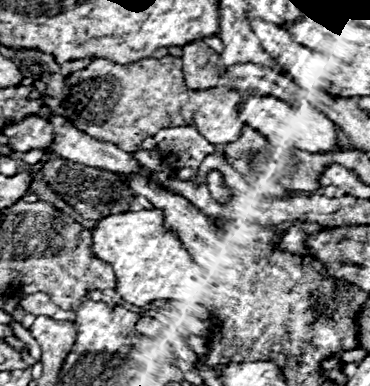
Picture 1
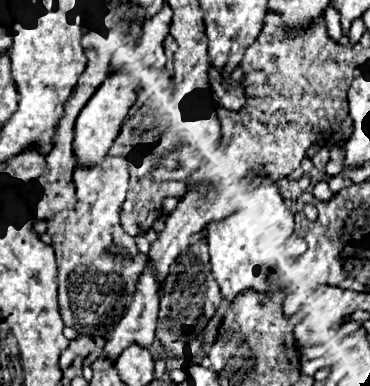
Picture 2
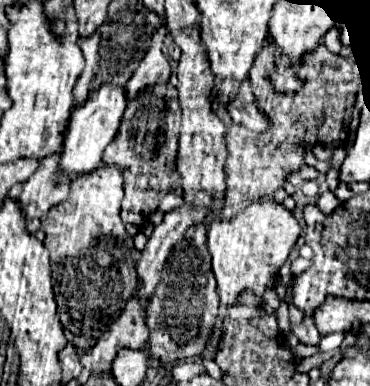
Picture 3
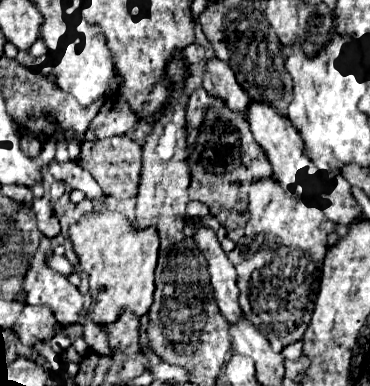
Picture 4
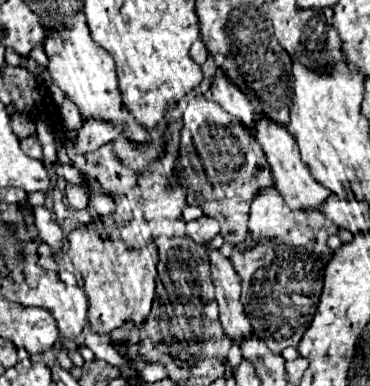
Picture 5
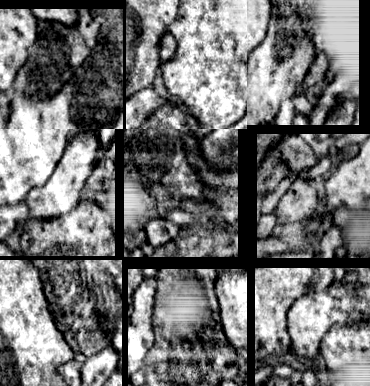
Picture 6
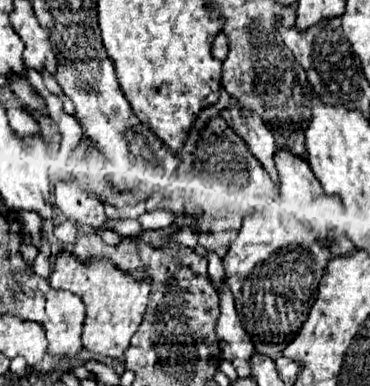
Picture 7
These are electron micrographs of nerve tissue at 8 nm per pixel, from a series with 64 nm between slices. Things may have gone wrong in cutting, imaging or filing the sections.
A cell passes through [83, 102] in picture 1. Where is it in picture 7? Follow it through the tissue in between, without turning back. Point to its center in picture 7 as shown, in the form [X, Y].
[274, 270]

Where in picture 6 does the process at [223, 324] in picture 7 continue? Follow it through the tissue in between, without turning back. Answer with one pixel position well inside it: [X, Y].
[138, 340]

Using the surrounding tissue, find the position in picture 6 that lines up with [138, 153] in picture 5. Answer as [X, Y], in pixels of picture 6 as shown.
[222, 152]

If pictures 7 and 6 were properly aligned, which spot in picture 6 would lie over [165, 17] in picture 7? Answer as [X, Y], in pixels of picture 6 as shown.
[214, 15]

